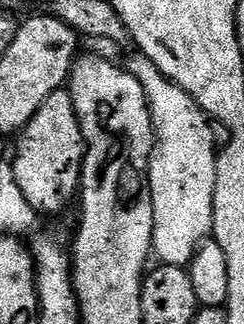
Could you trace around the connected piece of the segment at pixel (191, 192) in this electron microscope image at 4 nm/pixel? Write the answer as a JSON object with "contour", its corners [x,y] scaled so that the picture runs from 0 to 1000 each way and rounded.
{"contour":[[[553,167],[537,188],[512,198],[520,219],[541,222],[578,253],[602,293],[602,324],[619,333],[619,373],[635,392],[635,463],[619,475],[619,522],[602,546],[619,565],[619,620],[627,623],[627,735],[619,762],[627,790],[652,815],[689,815],[730,827],[762,827],[795,796],[803,772],[836,741],[869,725],[873,611],[881,608],[881,565],[889,562],[889,441],[865,410],[869,386],[844,346],[828,346],[791,315],[758,278],[742,278],[705,247],[680,247],[582,167]]]}

